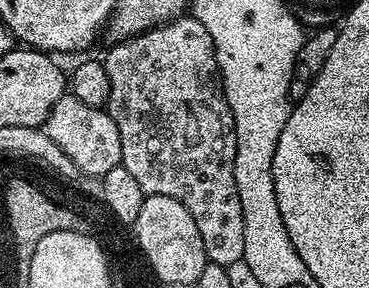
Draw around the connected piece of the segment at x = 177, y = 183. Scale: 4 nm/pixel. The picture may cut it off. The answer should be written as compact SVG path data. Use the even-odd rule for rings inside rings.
M193 16L173 18L163 26L153 26L151 30L145 30L143 34L137 34L134 38L126 38L122 42L115 42L109 47L111 50L104 55L108 81L112 83L112 92L108 96L108 104L105 109L116 120L116 128L120 128L120 152L122 153L122 165L128 168L128 173L140 183L140 188L146 194L156 196L172 196L172 200L180 200L184 208L196 220L196 228L200 232L200 240L204 240L204 252L207 263L215 266L227 267L244 256L244 208L240 208L240 192L236 192L236 128L232 120L230 105L226 99L226 93L222 91L222 75L218 73L218 61L212 44L212 36L208 36L208 28L200 24L200 20Z

